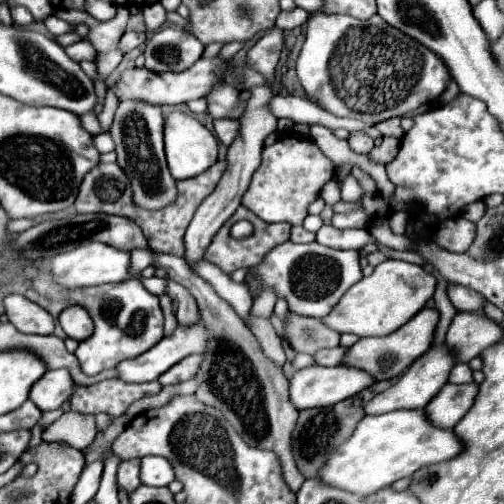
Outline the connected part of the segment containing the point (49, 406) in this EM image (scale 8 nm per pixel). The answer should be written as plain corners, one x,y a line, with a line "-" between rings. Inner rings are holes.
66,368
48,370
38,384
34,384
34,390
30,390
30,400
42,410
56,410
66,400
70,400
74,392
74,380

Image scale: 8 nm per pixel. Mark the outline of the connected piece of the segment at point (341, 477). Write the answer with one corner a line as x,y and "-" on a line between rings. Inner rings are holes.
394,410
378,416
364,416
352,438
334,450
334,458
326,462
320,478
328,486
370,496
392,486
400,478
412,476
424,466
452,460
458,456
458,452
462,452
462,442
454,430
434,426
424,410

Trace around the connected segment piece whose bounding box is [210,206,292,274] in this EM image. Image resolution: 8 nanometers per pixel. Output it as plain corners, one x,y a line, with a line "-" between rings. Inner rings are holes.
246,206
238,208
238,220
248,220
254,226
254,232
248,238
232,238
230,226
226,226
226,242
212,242
210,262
222,266
224,272
234,272
238,268
258,266
274,246
290,240
290,224
278,222
268,224
260,220

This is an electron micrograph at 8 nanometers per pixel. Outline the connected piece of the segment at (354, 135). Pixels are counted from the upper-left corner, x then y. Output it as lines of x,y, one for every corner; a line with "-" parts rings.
350,132
348,144
354,152
370,152
374,148
374,140
364,132

